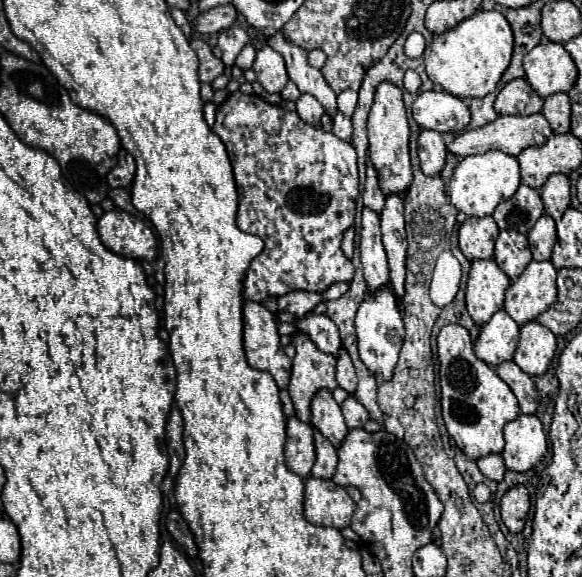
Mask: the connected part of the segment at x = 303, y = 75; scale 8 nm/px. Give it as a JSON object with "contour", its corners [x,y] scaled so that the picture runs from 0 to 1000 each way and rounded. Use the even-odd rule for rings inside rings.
{"contour":[[[485,52],[460,66],[460,80],[488,97],[495,132],[512,149],[512,156],[536,163],[557,184],[557,191],[567,201],[574,201],[577,198],[577,163],[560,146],[553,125],[529,111],[529,90],[522,83],[509,80],[505,73],[495,73],[495,66],[488,66]]]}

